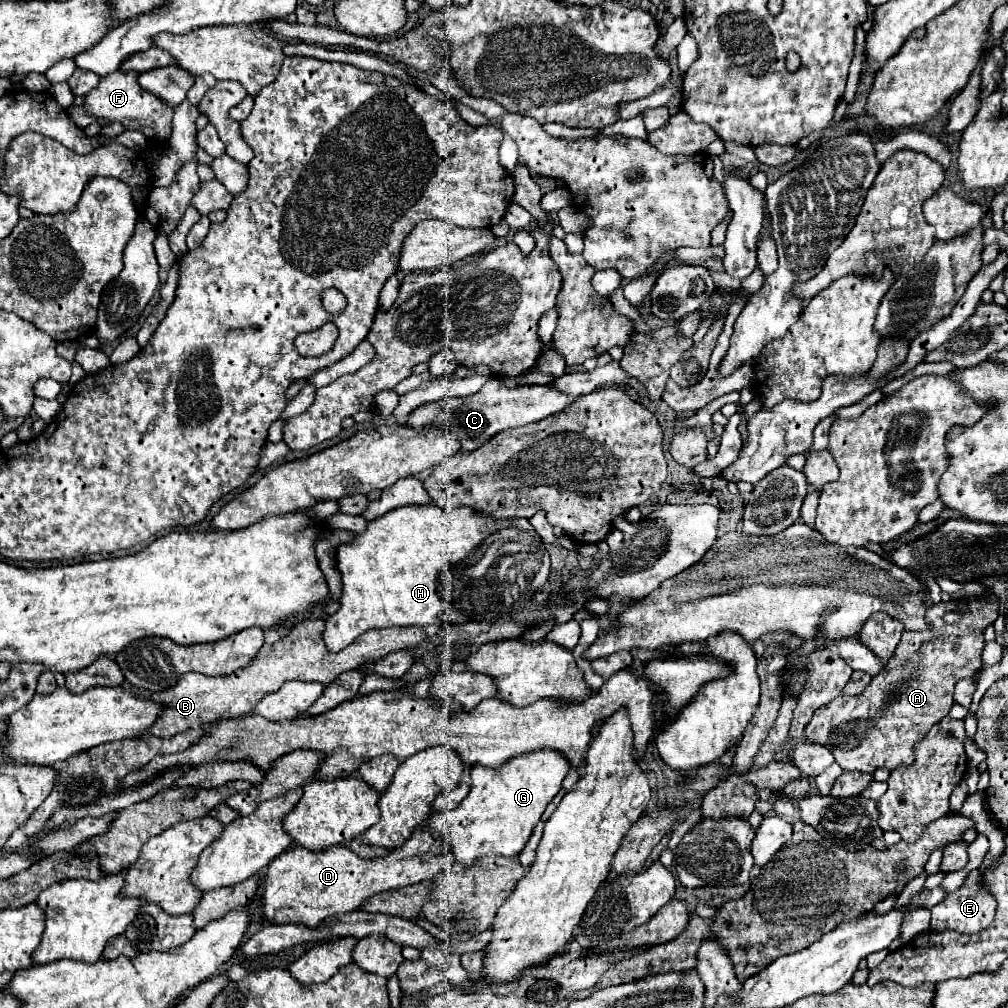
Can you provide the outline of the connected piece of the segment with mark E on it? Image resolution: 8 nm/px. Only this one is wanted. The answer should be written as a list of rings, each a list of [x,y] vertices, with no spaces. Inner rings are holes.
[[[972,870],[958,890],[948,892],[942,902],[932,906],[930,930],[934,930],[934,932],[958,930],[958,932],[966,932],[966,934],[976,934],[976,932],[982,932],[982,928],[990,926],[990,922],[994,920],[994,914],[996,914],[996,898],[990,894],[988,886],[984,884],[980,870]]]

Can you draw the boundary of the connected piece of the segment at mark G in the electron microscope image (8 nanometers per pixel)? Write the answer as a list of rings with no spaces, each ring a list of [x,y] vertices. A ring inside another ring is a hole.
[[[550,750],[528,752],[526,756],[510,760],[500,770],[474,766],[470,770],[472,790],[458,804],[458,808],[448,812],[432,810],[420,824],[420,828],[432,834],[444,834],[450,842],[450,852],[454,854],[456,864],[462,866],[472,866],[490,852],[506,858],[518,858],[546,804],[560,792],[562,780],[568,770],[570,766],[566,764],[566,760],[562,760],[558,752]]]

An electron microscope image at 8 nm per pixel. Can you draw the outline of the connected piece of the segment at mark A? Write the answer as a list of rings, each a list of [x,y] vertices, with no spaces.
[[[968,600],[962,620],[952,626],[942,620],[948,610],[956,610],[954,602],[932,604],[926,620],[934,628],[930,632],[904,632],[886,672],[872,678],[862,694],[840,694],[814,712],[806,726],[806,736],[824,744],[844,770],[874,772],[878,768],[894,770],[900,764],[910,764],[914,760],[914,744],[948,716],[954,704],[954,684],[980,670],[980,654],[984,648],[982,630],[996,620],[996,604]]]

